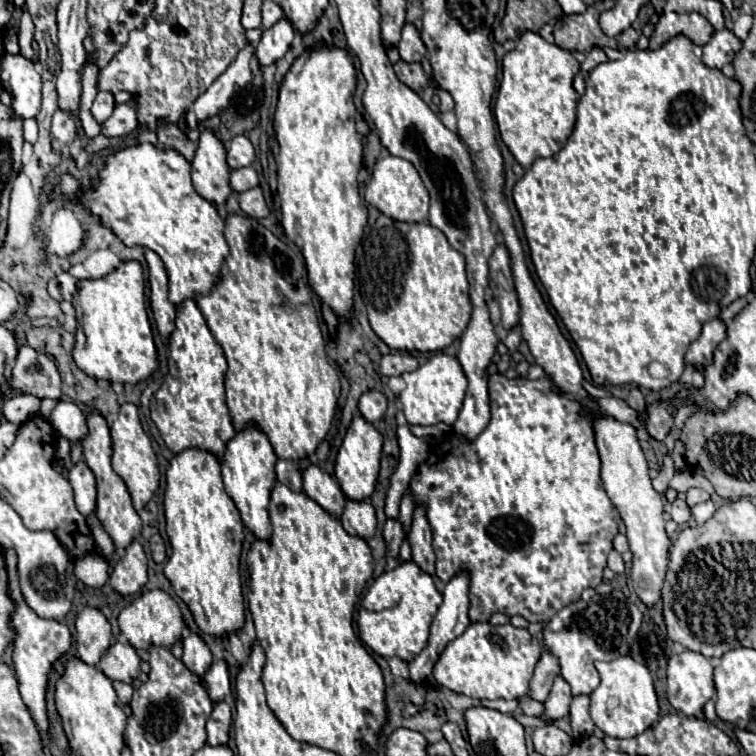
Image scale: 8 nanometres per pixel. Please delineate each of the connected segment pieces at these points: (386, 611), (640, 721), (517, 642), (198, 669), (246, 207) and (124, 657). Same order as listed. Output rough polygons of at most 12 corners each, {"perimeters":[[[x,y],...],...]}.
{"perimeters":[[[415,562],[363,596],[359,638],[411,662],[427,646],[441,592]],[[595,662],[593,722],[613,738],[659,718],[647,666]],[[473,622],[433,676],[473,700],[519,700],[541,652],[525,628]],[[199,634],[183,638],[181,660],[191,672],[203,676],[213,656]],[[259,186],[239,194],[249,218],[265,218],[269,208]],[[115,642],[99,668],[111,680],[133,682],[139,656],[131,644]]]}

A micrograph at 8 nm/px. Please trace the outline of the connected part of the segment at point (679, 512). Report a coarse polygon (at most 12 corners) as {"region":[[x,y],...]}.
{"region":[[679,498],[671,504],[669,514],[685,526],[691,518],[689,506]]}

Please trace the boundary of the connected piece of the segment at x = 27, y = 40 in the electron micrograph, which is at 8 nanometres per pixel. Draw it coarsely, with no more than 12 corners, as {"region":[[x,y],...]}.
{"region":[[27,10],[19,26],[19,46],[25,58],[33,58],[31,48],[35,26]]}

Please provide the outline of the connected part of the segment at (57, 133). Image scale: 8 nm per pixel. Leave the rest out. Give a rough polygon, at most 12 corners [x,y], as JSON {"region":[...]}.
{"region":[[57,108],[51,124],[53,148],[63,150],[77,134],[71,112]]}

